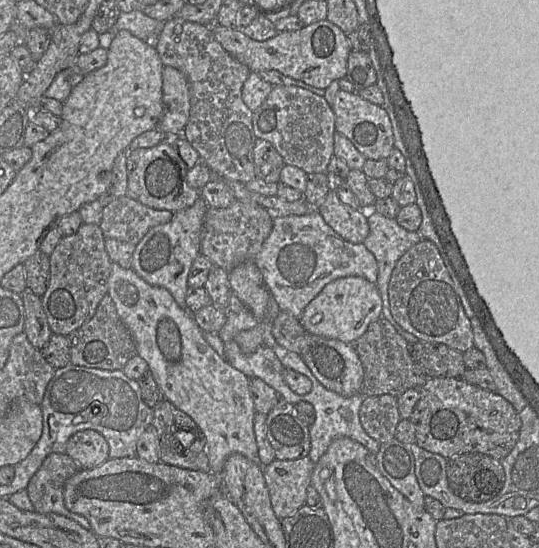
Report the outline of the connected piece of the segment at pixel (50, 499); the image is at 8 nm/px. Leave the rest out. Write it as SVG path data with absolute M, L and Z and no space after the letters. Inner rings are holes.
M51 453L30 479L27 492L36 512L62 515L91 530L85 517L70 512L64 504L64 485L80 469L66 453Z

